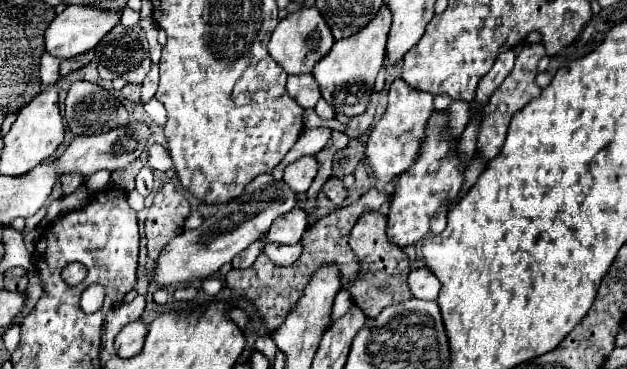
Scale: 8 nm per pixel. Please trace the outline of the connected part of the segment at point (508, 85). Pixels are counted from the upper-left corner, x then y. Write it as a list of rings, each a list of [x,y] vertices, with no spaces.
[[[525,43],[523,49],[519,51],[517,59],[515,59],[513,71],[497,87],[497,91],[491,95],[489,103],[485,105],[485,109],[483,109],[483,121],[481,121],[481,131],[479,131],[479,139],[477,139],[477,153],[485,161],[491,161],[501,151],[501,147],[505,143],[507,127],[509,127],[509,121],[511,121],[513,113],[517,113],[519,109],[523,109],[531,99],[539,97],[541,89],[535,85],[535,75],[537,75],[537,63],[539,63],[541,57],[545,57],[543,43]]]

